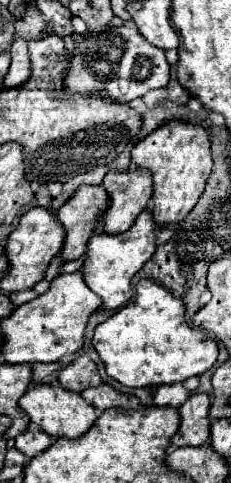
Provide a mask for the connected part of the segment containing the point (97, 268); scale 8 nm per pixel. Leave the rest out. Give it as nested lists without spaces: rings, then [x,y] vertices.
[[[146,208],[136,218],[136,224],[124,234],[94,234],[88,242],[86,262],[80,268],[84,280],[92,286],[92,292],[102,298],[104,310],[118,310],[132,298],[132,276],[152,258],[156,252],[156,222],[152,210]]]

